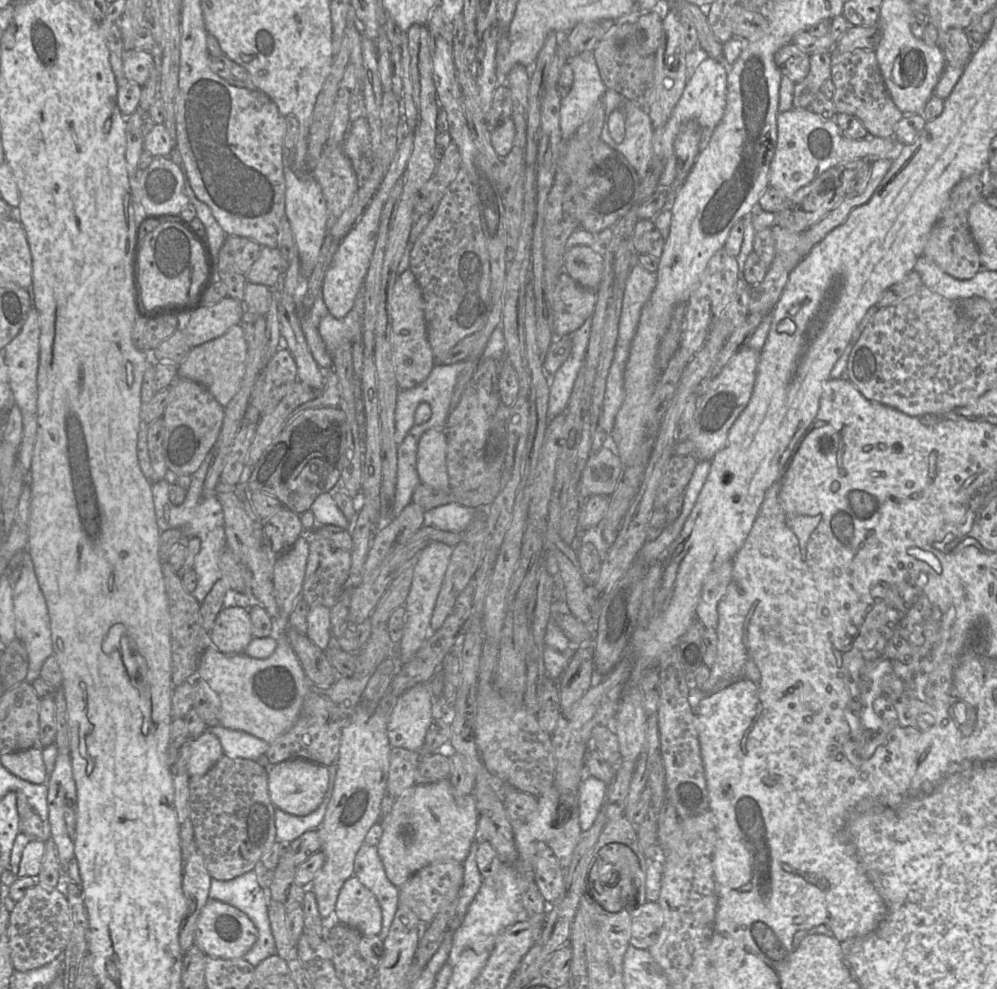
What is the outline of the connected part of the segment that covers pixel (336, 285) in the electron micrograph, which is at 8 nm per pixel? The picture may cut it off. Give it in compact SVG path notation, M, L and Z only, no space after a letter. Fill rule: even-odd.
M407 133L405 138L400 141L397 151L385 173L379 188L375 192L371 201L340 242L337 251L327 269L323 284L322 297L329 313L336 318L345 317L354 307L356 297L364 283L367 269L373 256L380 228L380 218L383 207L390 196L390 193L397 182L401 179L408 160L412 154L414 146L414 133Z

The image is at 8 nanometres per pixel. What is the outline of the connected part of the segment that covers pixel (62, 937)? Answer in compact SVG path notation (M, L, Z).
M36 883L10 912L8 937L15 971L41 967L64 954L71 931L71 911L62 887L43 887Z

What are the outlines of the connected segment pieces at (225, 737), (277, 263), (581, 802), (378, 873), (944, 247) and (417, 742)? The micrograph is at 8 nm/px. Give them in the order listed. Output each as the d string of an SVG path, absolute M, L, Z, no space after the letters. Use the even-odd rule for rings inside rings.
M221 725L207 727L206 731L218 737L223 749L223 755L229 758L256 761L261 755L266 754L270 745L250 733L231 730Z
M262 246L258 259L246 274L248 282L275 287L287 269L287 261L278 248Z
M589 775L583 778L578 792L579 824L583 832L593 826L604 805L607 787L605 782Z
M363 844L354 859L354 876L376 897L382 912L382 928L378 937L384 940L399 903L399 888L386 876L377 847Z
M968 211L959 213L953 218L939 218L930 232L923 255L930 258L941 270L956 279L973 278L981 269L981 263L977 244L969 228Z
M425 684L416 685L395 699L387 722L392 747L420 749L434 720L433 699Z

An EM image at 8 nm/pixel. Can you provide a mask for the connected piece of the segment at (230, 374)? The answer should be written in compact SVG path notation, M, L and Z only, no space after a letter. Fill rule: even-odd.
M237 324L219 338L191 348L185 360L178 365L178 376L198 382L226 407L240 389L247 357L245 333L241 324Z

